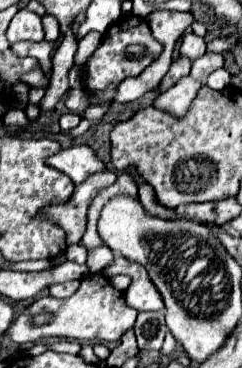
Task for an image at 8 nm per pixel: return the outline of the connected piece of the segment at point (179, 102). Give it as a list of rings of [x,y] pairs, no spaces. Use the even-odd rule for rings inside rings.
[[[184,77],[176,85],[172,85],[168,91],[160,93],[154,101],[154,107],[182,119],[182,115],[186,115],[186,111],[190,109],[194,95],[198,95],[200,87],[202,85],[198,81],[194,81],[192,77]]]

